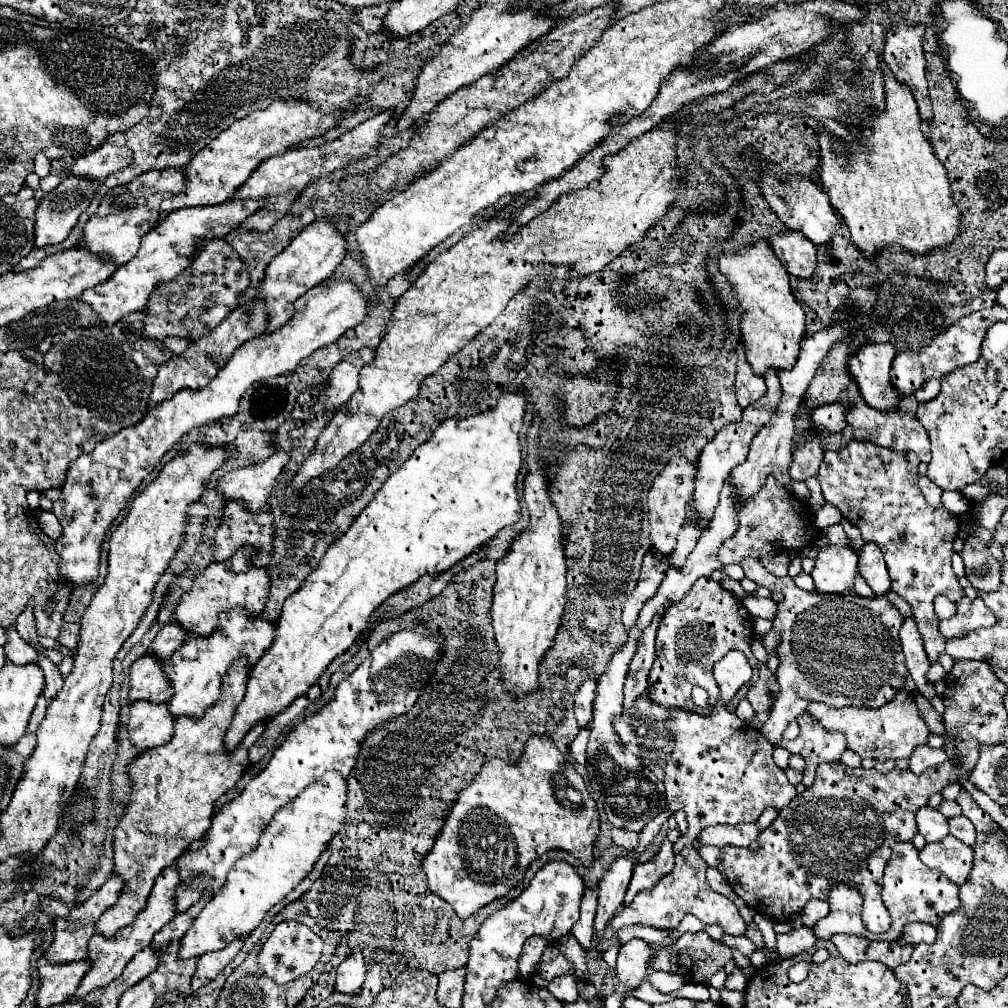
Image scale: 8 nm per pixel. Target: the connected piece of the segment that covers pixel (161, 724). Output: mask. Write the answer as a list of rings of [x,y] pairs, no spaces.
[[[140,700],[130,706],[128,734],[138,748],[156,748],[172,738],[174,722],[176,718],[172,718],[166,702],[154,704],[148,700]]]

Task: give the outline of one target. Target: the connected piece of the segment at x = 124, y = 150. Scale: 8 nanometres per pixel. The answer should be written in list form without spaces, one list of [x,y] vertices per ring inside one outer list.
[[[104,142],[96,152],[80,156],[74,162],[70,174],[80,174],[80,176],[104,180],[106,176],[126,168],[128,164],[132,164],[132,150],[128,146]]]

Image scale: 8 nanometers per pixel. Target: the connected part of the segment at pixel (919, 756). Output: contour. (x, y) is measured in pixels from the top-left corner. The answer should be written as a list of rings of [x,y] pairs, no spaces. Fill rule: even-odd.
[[[928,744],[916,748],[916,752],[910,756],[910,772],[914,774],[922,774],[926,768],[930,766],[938,766],[942,762],[946,762],[948,756],[944,750],[940,748],[930,748]]]

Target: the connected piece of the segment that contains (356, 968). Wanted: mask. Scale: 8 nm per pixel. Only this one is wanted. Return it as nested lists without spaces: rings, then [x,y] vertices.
[[[352,952],[340,966],[338,966],[338,976],[336,976],[336,992],[358,996],[364,986],[364,976],[366,976],[366,966],[362,952]]]

